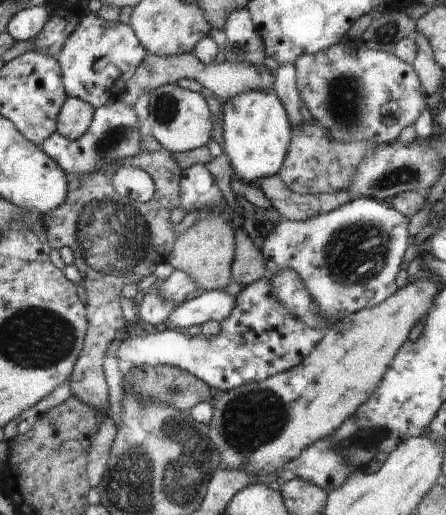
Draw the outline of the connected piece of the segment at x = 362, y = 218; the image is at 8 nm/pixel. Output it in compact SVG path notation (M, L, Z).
M368 197L350 200L326 214L308 218L308 220L288 220L280 216L274 230L264 240L261 252L266 270L274 276L284 270L294 270L304 282L310 298L316 304L316 310L322 318L328 318L326 329L346 315L352 315L362 309L378 306L397 292L396 276L400 272L402 258L411 243L409 222L398 210Z

